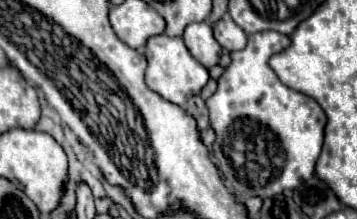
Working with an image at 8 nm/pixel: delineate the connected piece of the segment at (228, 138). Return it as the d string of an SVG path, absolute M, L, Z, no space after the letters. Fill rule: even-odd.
M274 30L250 34L246 48L240 52L232 52L230 66L218 78L218 90L206 100L206 106L210 110L210 122L212 128L216 130L218 150L224 152L234 170L234 174L226 178L226 186L236 194L262 196L262 198L276 196L286 188L294 190L300 182L308 180L314 174L314 166L324 142L326 114L314 98L284 86L276 76L276 72L268 66L268 60L274 54L286 50L290 44L292 44L290 36Z

